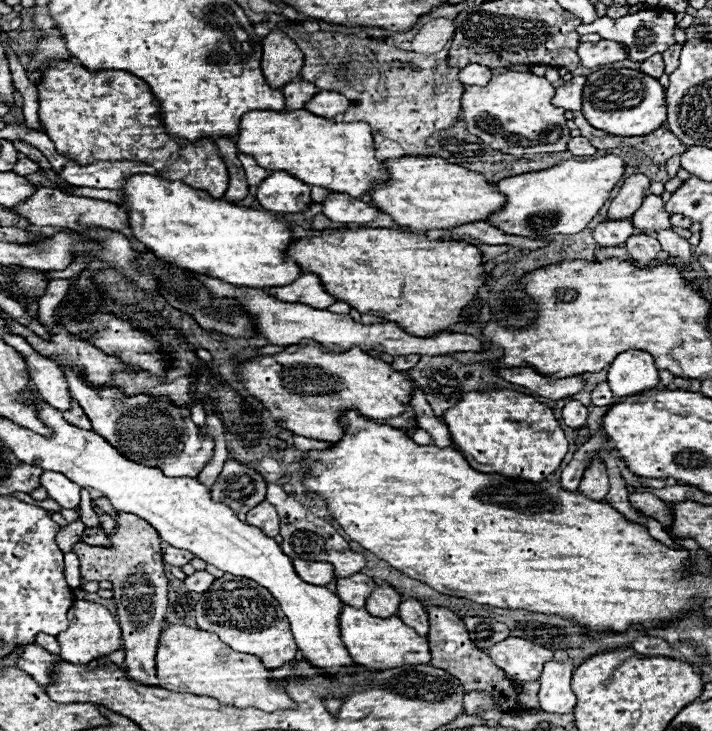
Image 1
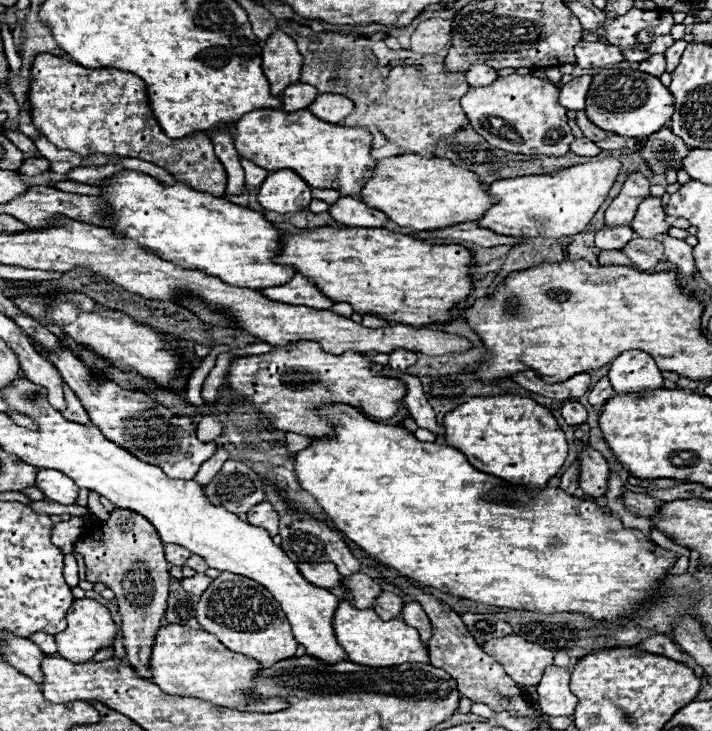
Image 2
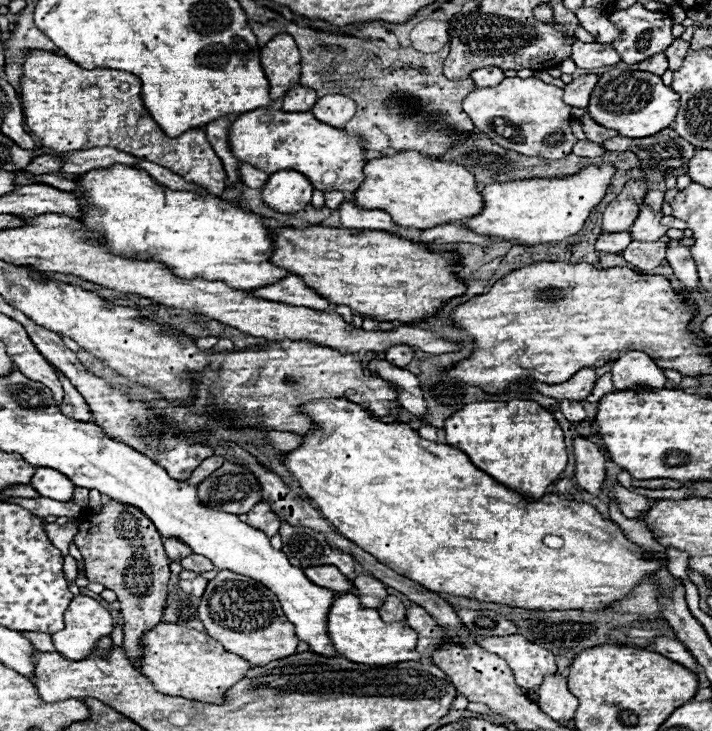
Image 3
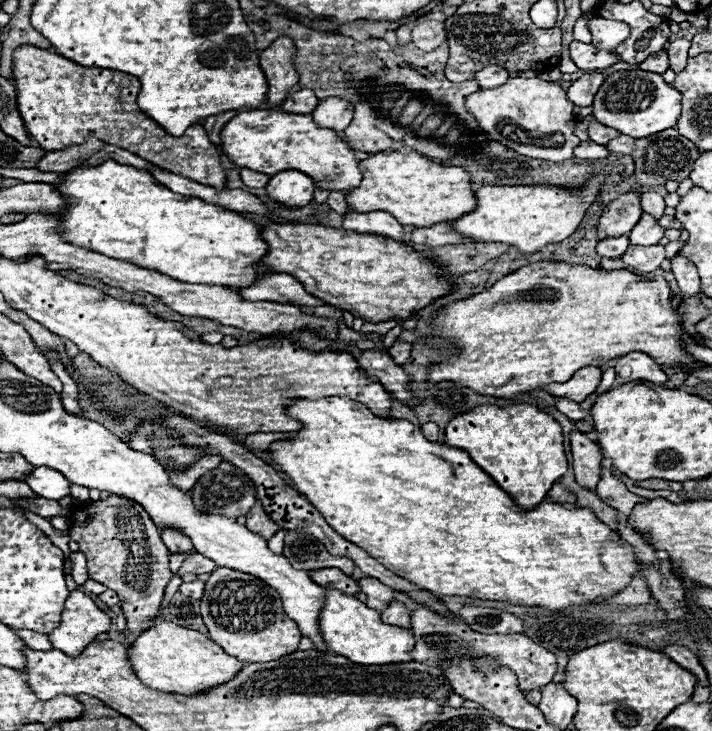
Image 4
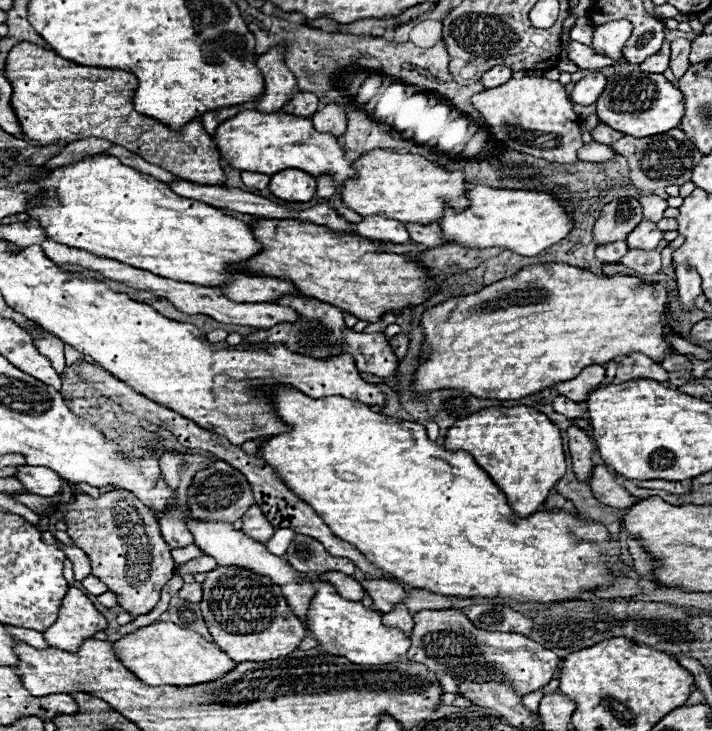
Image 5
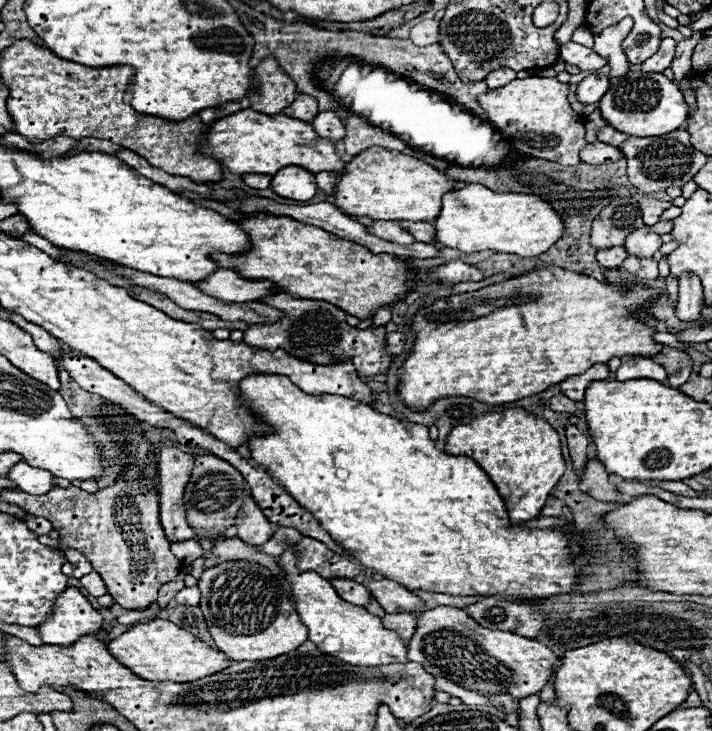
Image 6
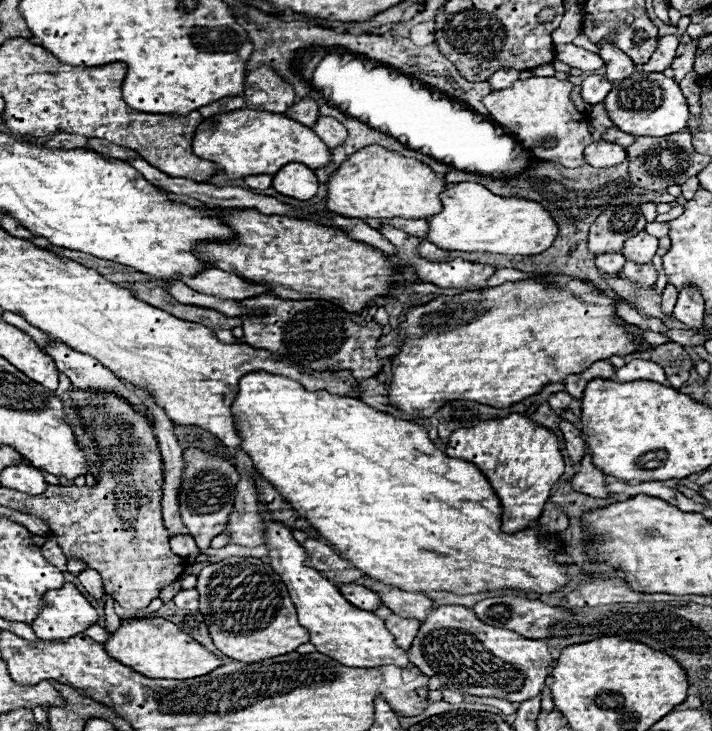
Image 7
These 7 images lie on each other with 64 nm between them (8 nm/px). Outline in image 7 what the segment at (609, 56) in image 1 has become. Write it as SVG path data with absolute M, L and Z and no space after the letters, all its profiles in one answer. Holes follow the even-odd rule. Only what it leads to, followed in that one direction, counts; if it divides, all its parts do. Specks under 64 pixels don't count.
M558 44L556 46L556 60L564 62L572 68L578 68L582 72L598 70L604 66L604 60L598 54L584 50L580 46L574 46L574 44Z

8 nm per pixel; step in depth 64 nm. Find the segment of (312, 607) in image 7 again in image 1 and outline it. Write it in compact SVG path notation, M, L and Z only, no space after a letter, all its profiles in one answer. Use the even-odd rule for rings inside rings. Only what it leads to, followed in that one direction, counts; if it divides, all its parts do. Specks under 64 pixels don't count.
M344 606L340 614L340 634L352 656L352 660L368 670L390 670L398 666L418 666L430 662L430 646L428 638L416 634L414 628L406 626L398 616L376 618L366 612L366 608Z

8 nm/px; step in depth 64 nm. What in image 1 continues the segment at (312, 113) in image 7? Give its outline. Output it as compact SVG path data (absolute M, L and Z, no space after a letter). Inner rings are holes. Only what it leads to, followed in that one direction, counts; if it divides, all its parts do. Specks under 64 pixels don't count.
M294 80L294 82L288 82L284 88L284 98L286 98L286 110L296 110L296 108L302 108L316 92L318 88L312 84L312 82L304 82L304 80Z

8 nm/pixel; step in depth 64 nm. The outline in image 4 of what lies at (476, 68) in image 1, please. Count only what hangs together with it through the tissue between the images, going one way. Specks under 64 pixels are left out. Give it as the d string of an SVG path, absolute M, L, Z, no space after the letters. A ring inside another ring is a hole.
M486 66L480 72L476 72L476 82L480 88L496 88L508 80L508 70L500 66Z

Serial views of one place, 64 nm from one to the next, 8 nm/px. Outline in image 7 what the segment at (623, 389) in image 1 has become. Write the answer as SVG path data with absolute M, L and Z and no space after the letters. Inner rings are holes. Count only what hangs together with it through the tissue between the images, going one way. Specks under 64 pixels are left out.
M632 360L626 366L616 370L616 380L618 382L630 382L630 380L656 380L664 384L666 374L664 370L654 364L652 360Z

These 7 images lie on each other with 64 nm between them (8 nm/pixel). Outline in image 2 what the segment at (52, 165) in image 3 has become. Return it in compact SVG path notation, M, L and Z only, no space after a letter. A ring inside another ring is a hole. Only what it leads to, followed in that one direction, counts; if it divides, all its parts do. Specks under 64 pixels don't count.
M26 158L22 162L22 166L18 168L20 174L26 174L26 176L36 176L36 174L42 174L50 170L50 164L46 158Z

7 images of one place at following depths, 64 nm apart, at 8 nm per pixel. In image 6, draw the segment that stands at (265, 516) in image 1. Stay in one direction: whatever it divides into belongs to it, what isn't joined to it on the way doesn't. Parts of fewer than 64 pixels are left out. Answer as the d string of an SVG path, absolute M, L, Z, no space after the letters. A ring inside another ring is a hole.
M248 496L244 498L244 506L236 518L238 526L238 538L242 538L248 544L262 546L272 538L272 524L264 518L262 510L254 504L254 500Z

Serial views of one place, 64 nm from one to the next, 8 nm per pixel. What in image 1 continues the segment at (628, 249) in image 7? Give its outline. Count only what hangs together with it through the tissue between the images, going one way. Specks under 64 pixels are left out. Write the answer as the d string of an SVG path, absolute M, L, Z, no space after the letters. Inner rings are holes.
M646 196L640 210L636 210L636 214L632 216L632 224L634 228L646 230L646 232L656 232L658 228L670 228L670 216L664 208L664 202L660 196Z

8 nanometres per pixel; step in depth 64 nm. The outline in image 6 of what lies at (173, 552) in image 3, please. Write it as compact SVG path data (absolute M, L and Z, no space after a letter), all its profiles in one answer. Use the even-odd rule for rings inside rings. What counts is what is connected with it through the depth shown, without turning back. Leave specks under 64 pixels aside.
M164 440L162 448L160 448L158 474L160 474L160 522L162 522L162 528L166 532L168 542L186 542L186 540L194 538L194 530L188 526L186 510L182 508L184 486L186 486L190 474L192 474L192 468L194 468L194 456L180 452L178 448L174 448L172 444L168 444Z

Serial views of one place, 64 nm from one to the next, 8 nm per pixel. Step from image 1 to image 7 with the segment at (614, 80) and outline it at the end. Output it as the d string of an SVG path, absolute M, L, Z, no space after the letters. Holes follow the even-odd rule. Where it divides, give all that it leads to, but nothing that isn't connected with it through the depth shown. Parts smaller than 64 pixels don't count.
M642 70L634 72L622 82L612 82L604 108L614 126L632 136L668 136L686 130L690 118L688 102L682 96L680 86L664 74L644 74Z

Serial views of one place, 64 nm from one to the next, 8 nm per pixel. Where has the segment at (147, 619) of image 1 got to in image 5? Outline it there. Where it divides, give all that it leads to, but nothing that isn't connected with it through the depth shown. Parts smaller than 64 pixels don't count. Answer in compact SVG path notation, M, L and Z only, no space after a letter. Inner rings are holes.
M110 490L100 498L90 498L86 494L76 494L68 504L60 504L62 496L56 498L40 498L31 493L16 494L14 500L22 502L36 514L44 514L44 506L54 508L48 512L48 518L56 518L62 508L62 520L68 524L66 534L76 542L80 550L84 550L92 564L92 576L108 586L114 594L118 594L118 604L132 616L138 618L154 610L160 600L162 586L174 576L174 562L170 556L168 544L160 536L158 520L152 510L144 506L134 494L126 490Z

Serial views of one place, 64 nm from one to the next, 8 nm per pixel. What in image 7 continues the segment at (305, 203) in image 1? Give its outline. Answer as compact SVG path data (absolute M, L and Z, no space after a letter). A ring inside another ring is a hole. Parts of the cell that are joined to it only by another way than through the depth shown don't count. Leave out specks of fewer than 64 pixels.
M288 164L276 172L272 188L296 200L310 200L318 190L318 180L316 174L304 164Z

